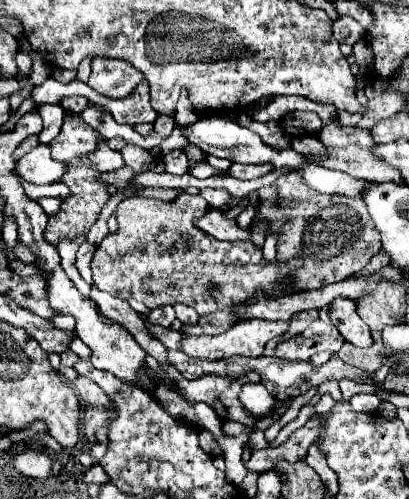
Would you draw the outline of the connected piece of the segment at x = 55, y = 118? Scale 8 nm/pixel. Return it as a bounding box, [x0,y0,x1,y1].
[36,103,65,144]

